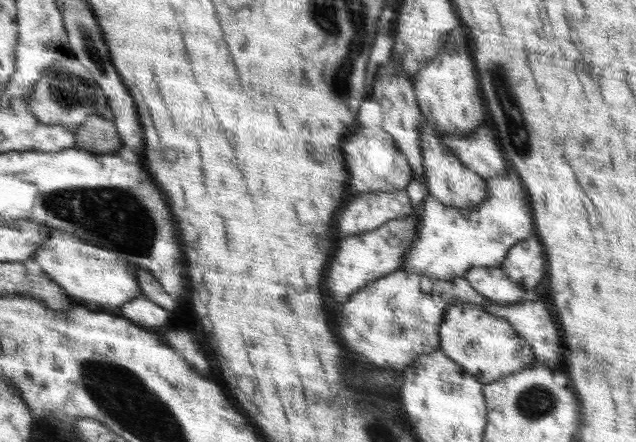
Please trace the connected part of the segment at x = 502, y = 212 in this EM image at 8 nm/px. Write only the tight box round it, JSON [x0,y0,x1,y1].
[400,168,534,280]

